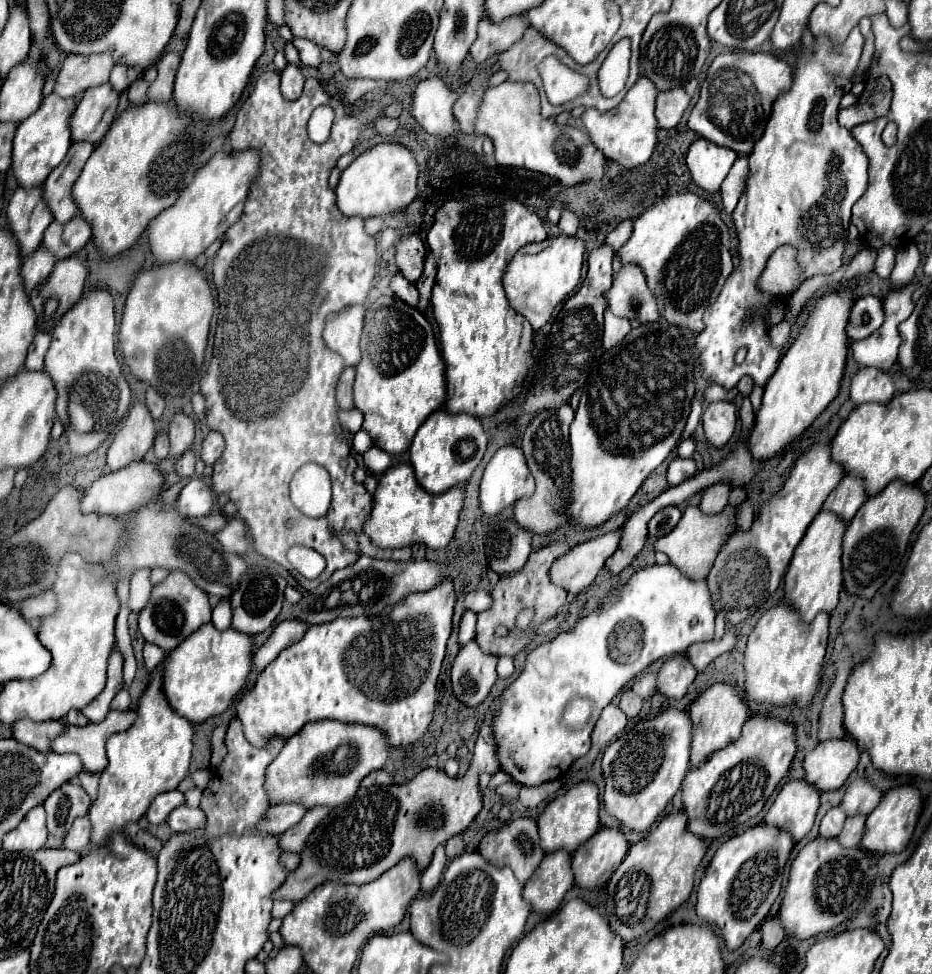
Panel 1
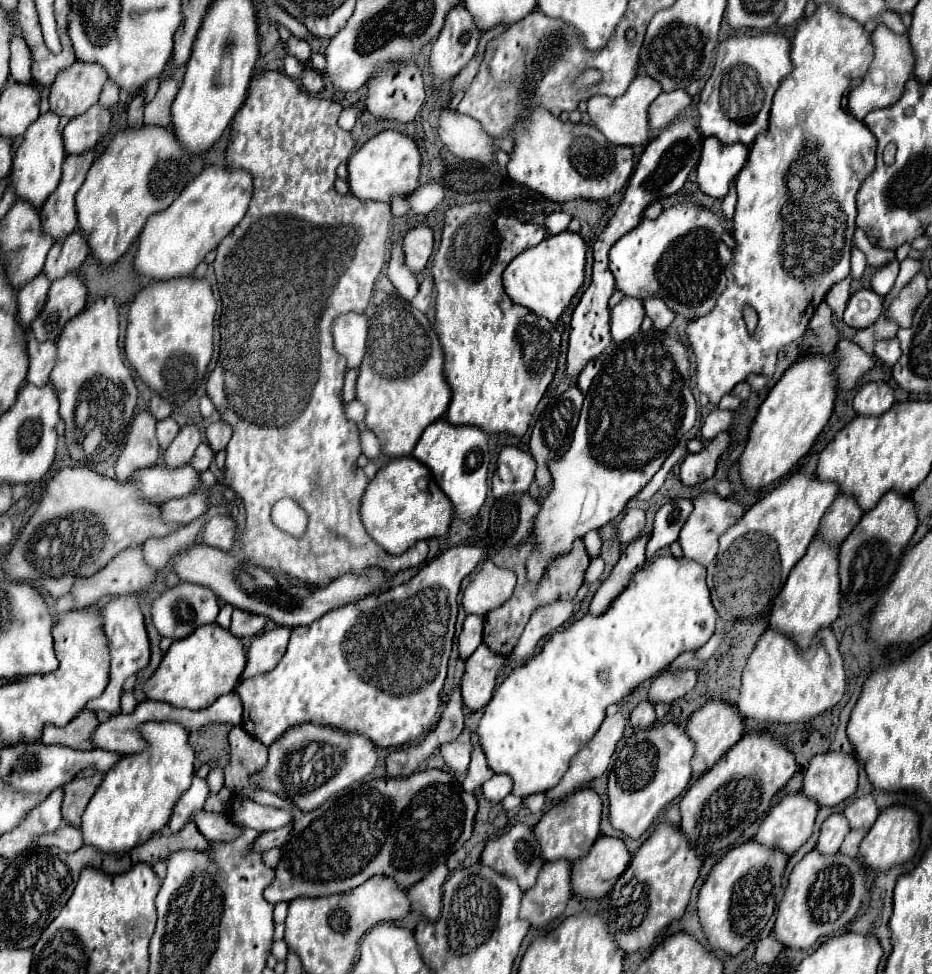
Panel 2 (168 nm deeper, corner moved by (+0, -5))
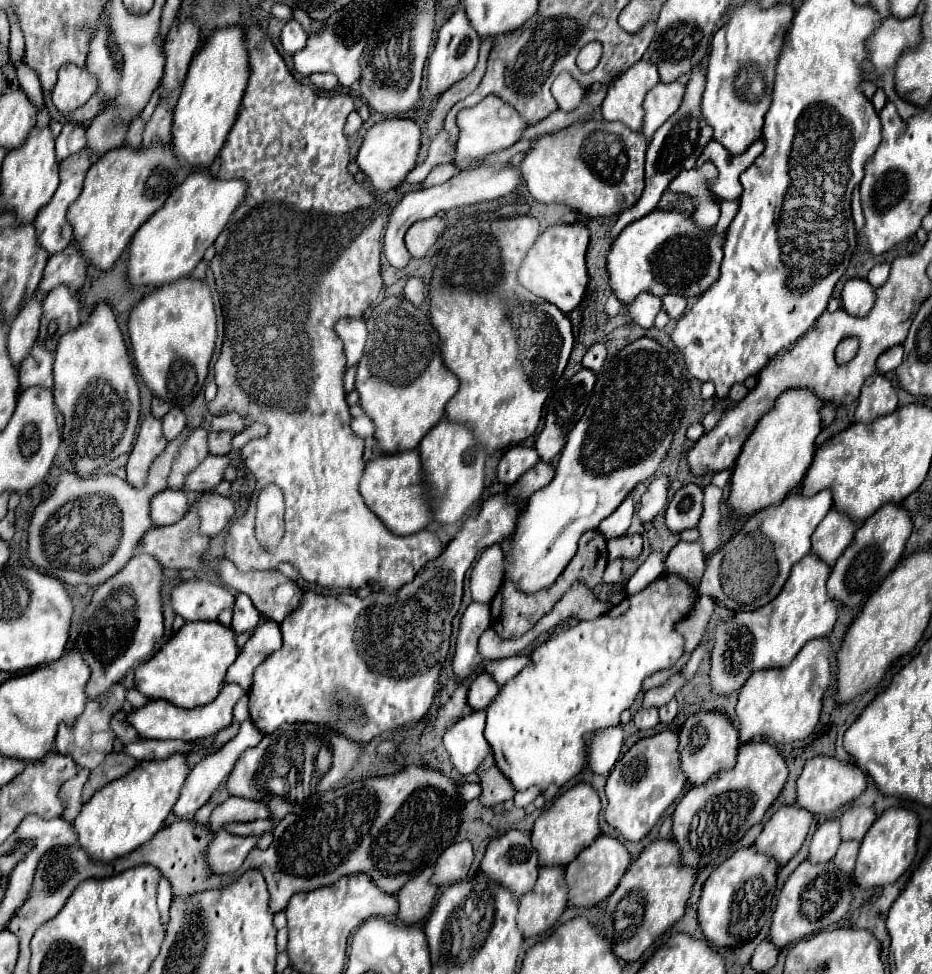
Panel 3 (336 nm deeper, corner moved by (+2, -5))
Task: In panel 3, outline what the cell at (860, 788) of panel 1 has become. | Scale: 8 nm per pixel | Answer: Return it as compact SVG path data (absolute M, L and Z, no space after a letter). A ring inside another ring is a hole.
M850 806L840 818L842 840L862 840L868 828L874 824L876 814L868 806Z

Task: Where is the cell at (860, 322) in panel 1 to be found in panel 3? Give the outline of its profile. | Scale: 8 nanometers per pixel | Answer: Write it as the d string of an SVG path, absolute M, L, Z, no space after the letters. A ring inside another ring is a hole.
M850 278L842 290L842 306L852 316L864 316L872 310L876 290L862 278Z

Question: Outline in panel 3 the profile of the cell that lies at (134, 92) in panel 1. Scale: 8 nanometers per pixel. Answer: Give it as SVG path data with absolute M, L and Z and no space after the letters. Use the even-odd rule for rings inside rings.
M136 118L130 128L128 128L128 136L126 136L126 144L132 148L140 148L142 146L142 132L144 132L144 120Z

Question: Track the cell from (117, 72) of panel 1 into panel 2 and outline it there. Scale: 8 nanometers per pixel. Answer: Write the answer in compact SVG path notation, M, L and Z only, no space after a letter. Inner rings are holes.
M106 80L106 84L104 84L104 90L102 90L102 96L100 96L100 104L104 104L104 106L114 106L116 102L118 102L118 92L120 92L120 88L118 86L114 86L112 84L112 80Z

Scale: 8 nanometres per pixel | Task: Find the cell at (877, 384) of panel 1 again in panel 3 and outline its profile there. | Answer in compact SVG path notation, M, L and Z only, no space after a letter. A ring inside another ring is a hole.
M882 374L868 376L856 406L856 422L872 422L874 418L894 412L898 406L898 396L890 380Z

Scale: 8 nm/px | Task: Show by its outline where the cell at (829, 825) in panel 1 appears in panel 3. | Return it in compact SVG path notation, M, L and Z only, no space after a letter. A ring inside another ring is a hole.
M826 820L810 842L810 856L808 860L812 864L824 864L830 862L840 846L840 822L838 820Z

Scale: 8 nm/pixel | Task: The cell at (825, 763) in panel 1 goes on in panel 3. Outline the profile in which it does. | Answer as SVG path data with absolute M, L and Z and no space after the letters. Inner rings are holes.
M814 756L806 762L796 782L796 804L812 814L832 814L838 808L856 800L866 788L866 774L852 762L840 762L830 756Z

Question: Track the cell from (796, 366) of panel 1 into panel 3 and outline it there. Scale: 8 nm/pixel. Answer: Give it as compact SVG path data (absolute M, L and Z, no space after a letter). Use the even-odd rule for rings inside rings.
M788 390L780 396L780 400L776 402L776 406L758 422L758 426L754 428L754 432L750 434L750 438L746 440L734 472L732 472L732 480L730 480L730 496L728 496L728 504L734 516L740 518L748 518L754 516L756 512L768 508L770 504L780 504L780 500L784 500L784 496L792 490L796 490L814 458L814 440L820 434L820 408L822 402L818 400L818 396L810 390Z

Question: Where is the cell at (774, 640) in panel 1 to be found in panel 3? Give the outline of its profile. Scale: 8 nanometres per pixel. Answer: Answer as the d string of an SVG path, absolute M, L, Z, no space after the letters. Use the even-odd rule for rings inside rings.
M828 638L810 640L798 656L784 668L758 670L742 686L736 704L736 720L742 742L768 736L776 742L796 742L812 734L822 710L822 696L830 684L830 642Z

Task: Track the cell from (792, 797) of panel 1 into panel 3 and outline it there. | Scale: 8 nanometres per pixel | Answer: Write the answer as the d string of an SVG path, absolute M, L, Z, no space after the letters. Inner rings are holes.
M796 804L782 806L764 824L754 846L758 852L776 858L778 866L784 866L800 850L812 820L814 816L804 808L796 808Z

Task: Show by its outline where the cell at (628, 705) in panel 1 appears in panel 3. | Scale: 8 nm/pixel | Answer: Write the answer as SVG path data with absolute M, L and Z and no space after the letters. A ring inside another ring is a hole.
M640 708L634 714L634 722L638 730L652 730L660 720L658 720L658 708Z

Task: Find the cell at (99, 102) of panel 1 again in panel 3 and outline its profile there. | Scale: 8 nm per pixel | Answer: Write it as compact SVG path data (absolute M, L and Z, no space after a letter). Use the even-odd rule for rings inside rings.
M66 122L60 136L56 138L56 158L62 162L64 158L80 152L86 146L86 128L78 122Z

